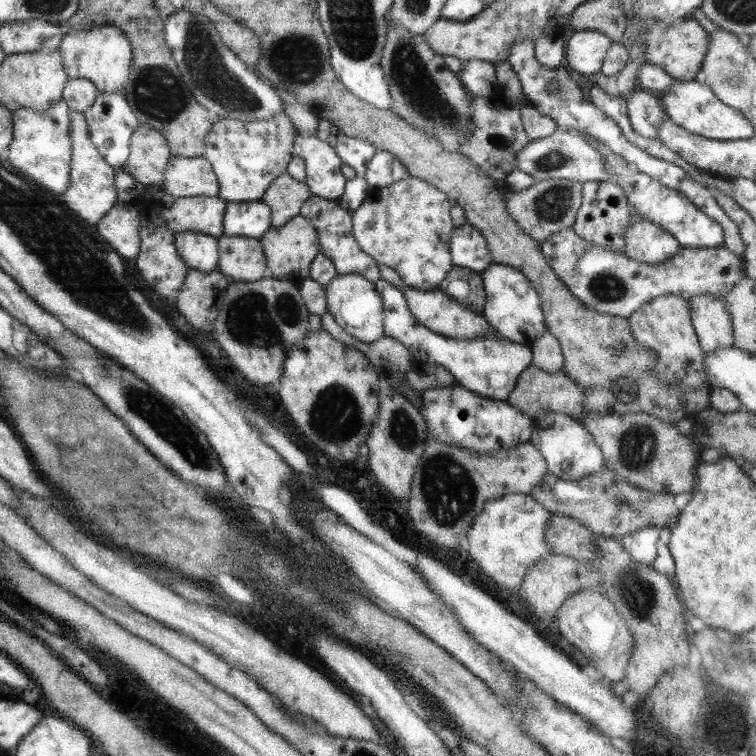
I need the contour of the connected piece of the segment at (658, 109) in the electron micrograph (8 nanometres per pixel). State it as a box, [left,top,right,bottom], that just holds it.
[627,89,667,139]

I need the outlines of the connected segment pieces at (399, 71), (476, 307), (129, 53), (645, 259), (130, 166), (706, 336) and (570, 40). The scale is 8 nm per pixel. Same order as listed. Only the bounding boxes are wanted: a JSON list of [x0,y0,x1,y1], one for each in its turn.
[[381,22,471,152],[439,266,487,315],[59,23,133,94],[624,214,681,264],[124,123,171,188],[688,294,733,353],[564,30,614,75]]

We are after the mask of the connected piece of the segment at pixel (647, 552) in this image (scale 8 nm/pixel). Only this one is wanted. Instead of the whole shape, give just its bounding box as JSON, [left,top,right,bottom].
[620,528,660,564]

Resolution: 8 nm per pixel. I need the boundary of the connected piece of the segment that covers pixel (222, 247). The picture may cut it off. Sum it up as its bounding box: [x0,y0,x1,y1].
[217,236,269,282]

